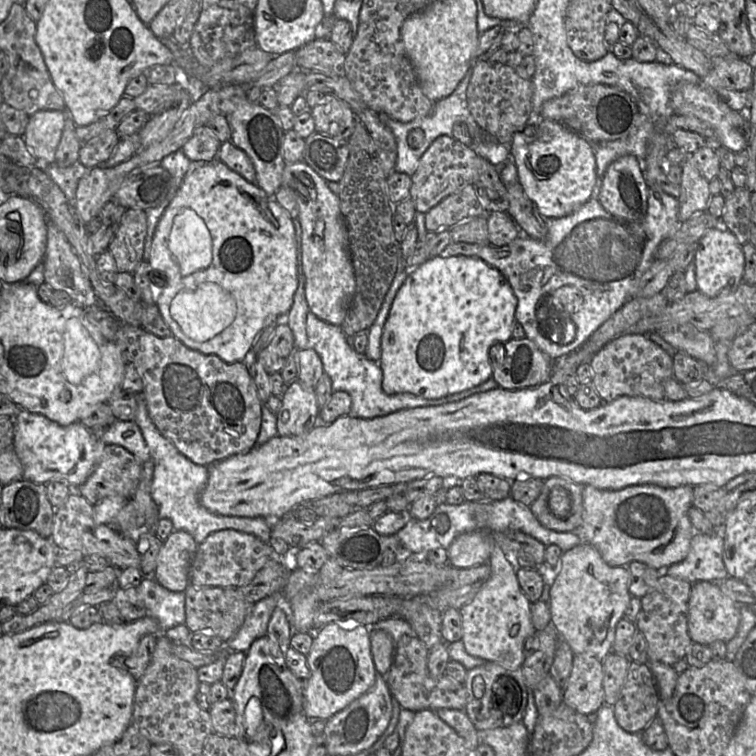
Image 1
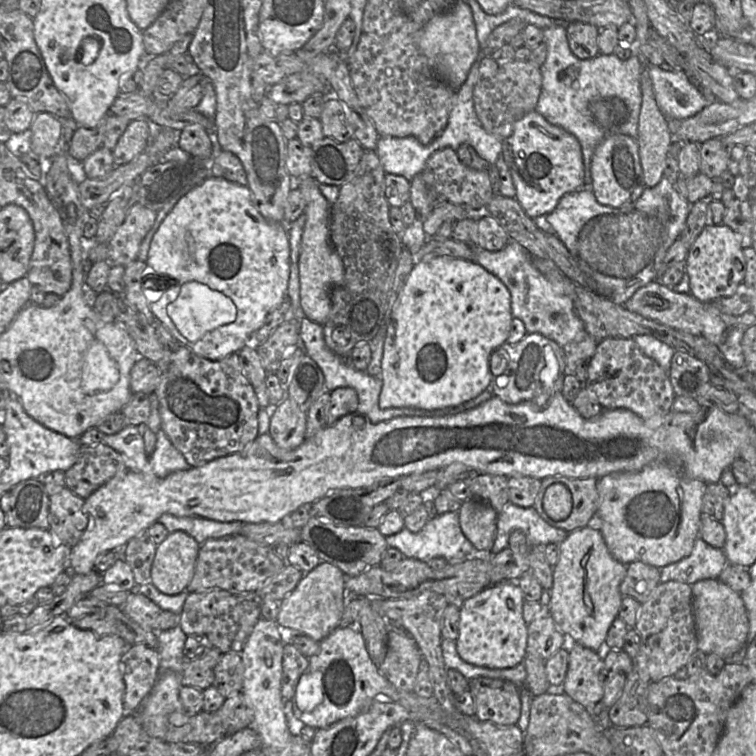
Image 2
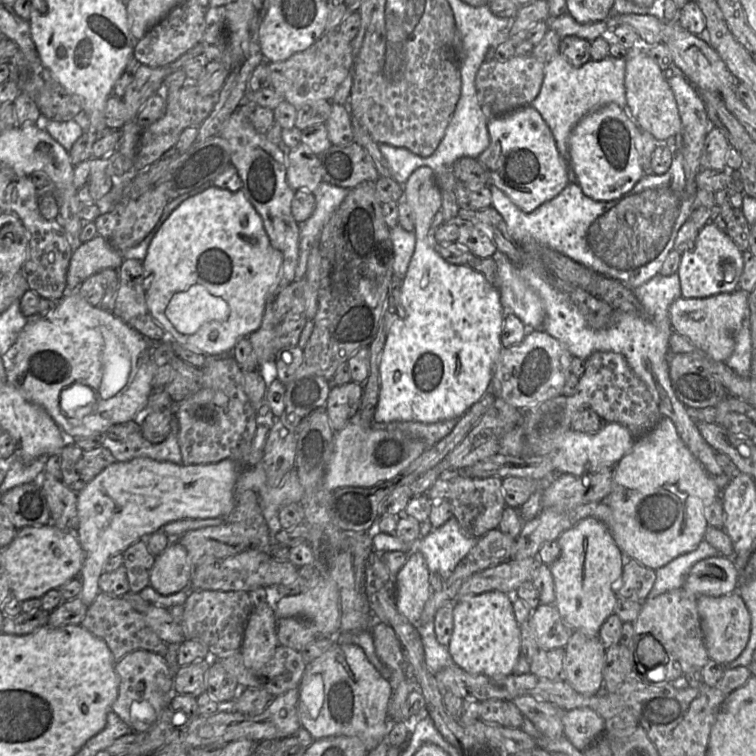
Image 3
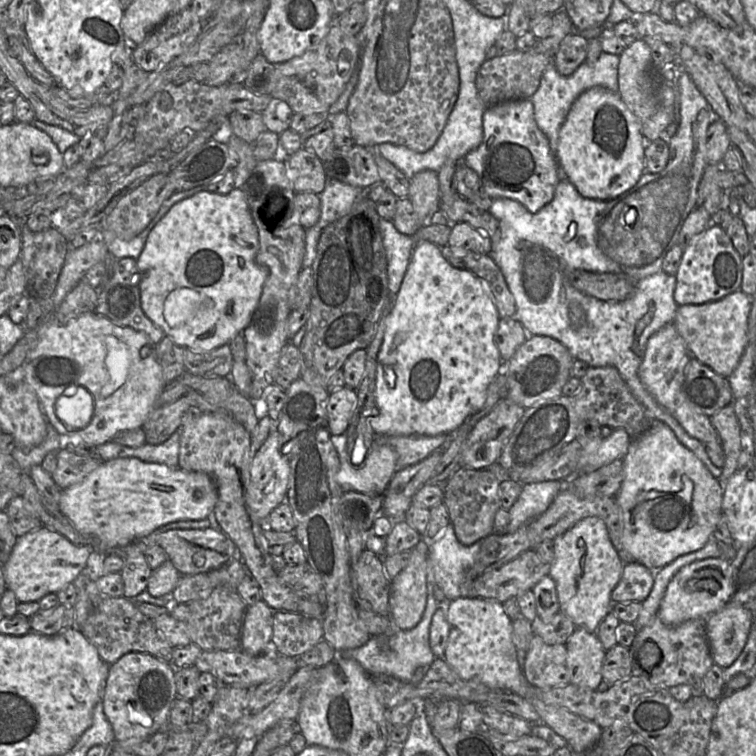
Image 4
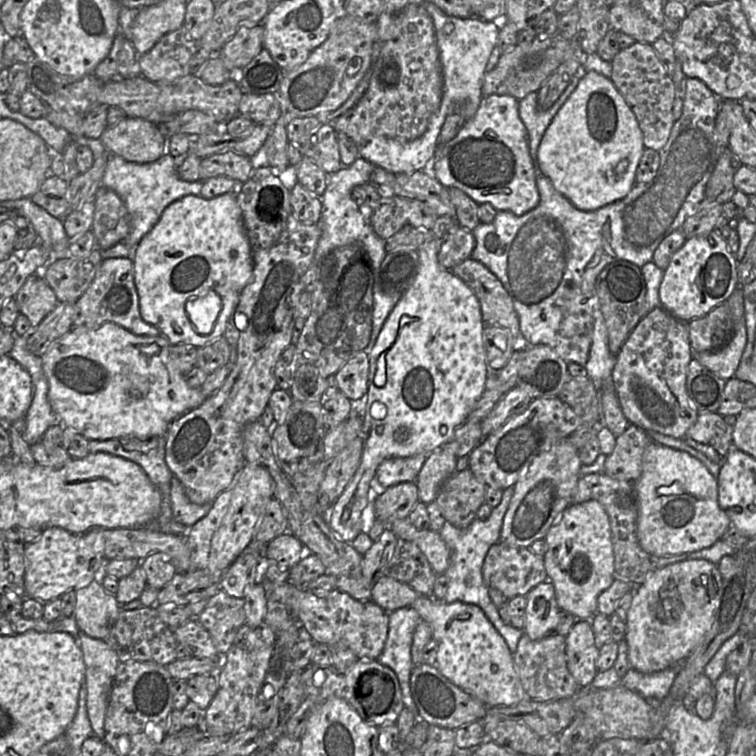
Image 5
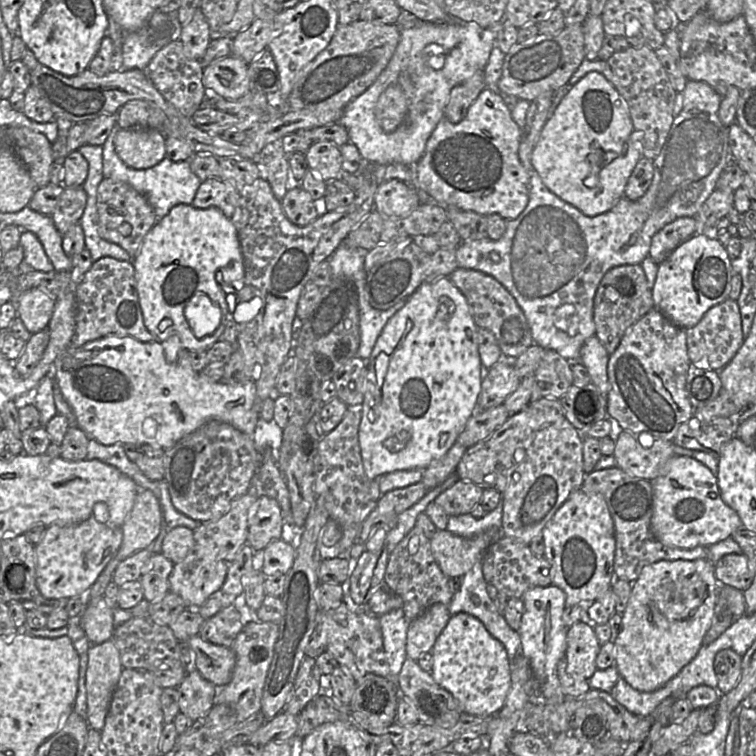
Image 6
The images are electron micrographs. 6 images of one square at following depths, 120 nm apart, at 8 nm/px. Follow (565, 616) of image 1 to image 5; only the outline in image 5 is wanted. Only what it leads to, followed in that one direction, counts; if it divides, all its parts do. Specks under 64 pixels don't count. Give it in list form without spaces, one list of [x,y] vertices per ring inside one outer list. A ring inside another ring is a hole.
[[[596,500],[572,503],[549,529],[545,539],[547,551],[543,556],[544,564],[548,580],[554,585],[559,609],[570,612],[576,619],[591,620],[597,613],[599,594],[608,589],[616,578],[610,520],[604,506]]]

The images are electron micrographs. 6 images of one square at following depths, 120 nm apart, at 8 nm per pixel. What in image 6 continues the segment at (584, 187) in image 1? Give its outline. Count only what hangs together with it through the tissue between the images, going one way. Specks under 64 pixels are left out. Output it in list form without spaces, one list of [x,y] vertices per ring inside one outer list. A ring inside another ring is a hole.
[[[488,87],[470,106],[467,115],[459,123],[451,123],[444,117],[429,137],[423,156],[413,167],[412,186],[423,191],[433,202],[442,206],[454,205],[462,210],[488,216],[497,213],[505,220],[516,219],[529,201],[530,173],[518,157],[522,131],[513,120],[511,109],[503,98]]]

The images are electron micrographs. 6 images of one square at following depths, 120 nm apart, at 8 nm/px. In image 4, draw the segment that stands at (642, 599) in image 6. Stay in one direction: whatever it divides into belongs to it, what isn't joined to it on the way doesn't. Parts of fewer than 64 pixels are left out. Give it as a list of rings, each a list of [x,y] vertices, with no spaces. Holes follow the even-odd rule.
[[[719,558],[697,560],[681,567],[667,585],[657,611],[666,626],[677,626],[687,620],[704,619],[720,610],[732,595],[730,561]]]

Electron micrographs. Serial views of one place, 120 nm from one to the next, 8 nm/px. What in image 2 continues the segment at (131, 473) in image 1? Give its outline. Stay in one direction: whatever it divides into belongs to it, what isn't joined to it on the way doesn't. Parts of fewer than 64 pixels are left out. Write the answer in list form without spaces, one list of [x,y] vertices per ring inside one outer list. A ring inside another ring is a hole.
[[[104,443],[81,446],[77,461],[64,472],[65,485],[74,494],[86,499],[126,469],[121,455],[110,446]]]

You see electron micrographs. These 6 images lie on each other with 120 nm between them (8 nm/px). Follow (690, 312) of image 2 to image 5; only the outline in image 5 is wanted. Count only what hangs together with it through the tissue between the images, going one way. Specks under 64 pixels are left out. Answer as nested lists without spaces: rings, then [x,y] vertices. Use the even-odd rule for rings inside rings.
[[[737,287],[726,302],[734,325],[731,340],[719,350],[694,353],[694,359],[724,380],[735,377],[747,343],[744,296],[741,287]]]

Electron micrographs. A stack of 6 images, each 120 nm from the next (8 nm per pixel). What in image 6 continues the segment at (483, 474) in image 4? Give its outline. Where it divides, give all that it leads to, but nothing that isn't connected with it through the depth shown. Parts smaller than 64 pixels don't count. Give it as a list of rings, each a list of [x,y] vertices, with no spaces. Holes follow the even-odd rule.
[[[458,480],[451,487],[443,491],[434,500],[434,503],[442,507],[449,516],[471,514],[472,509],[480,504],[484,489],[469,480]]]

